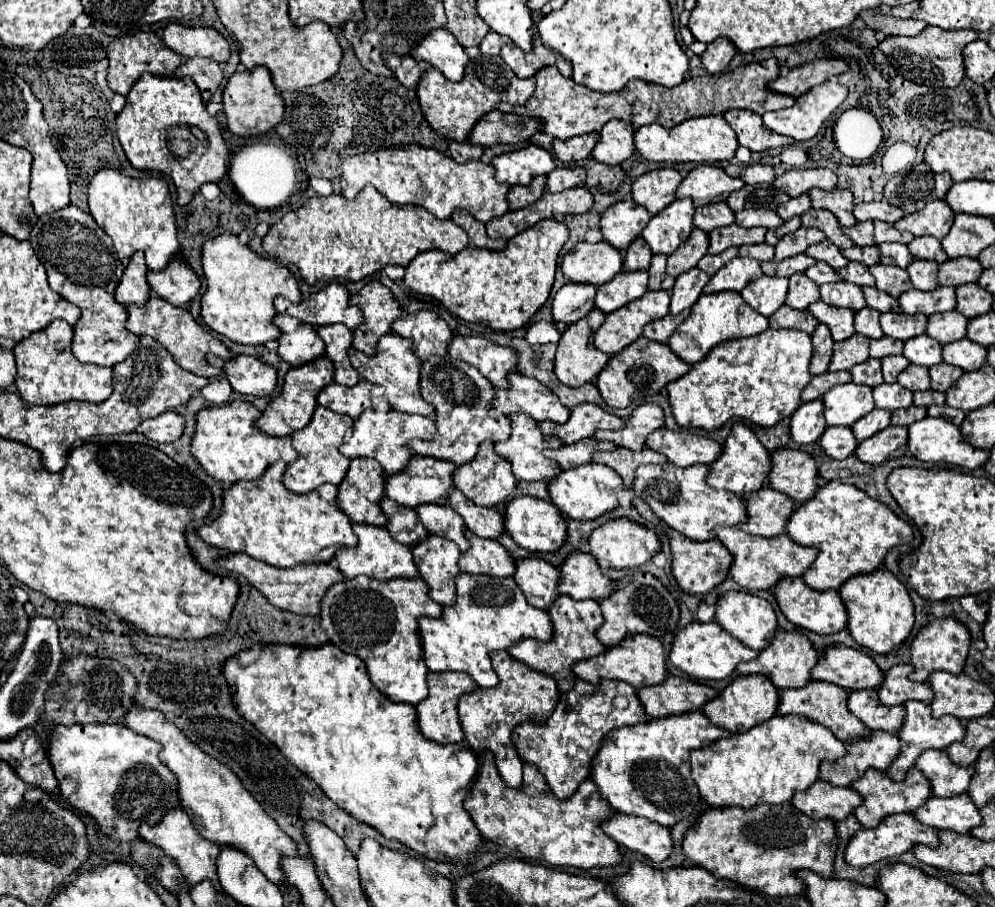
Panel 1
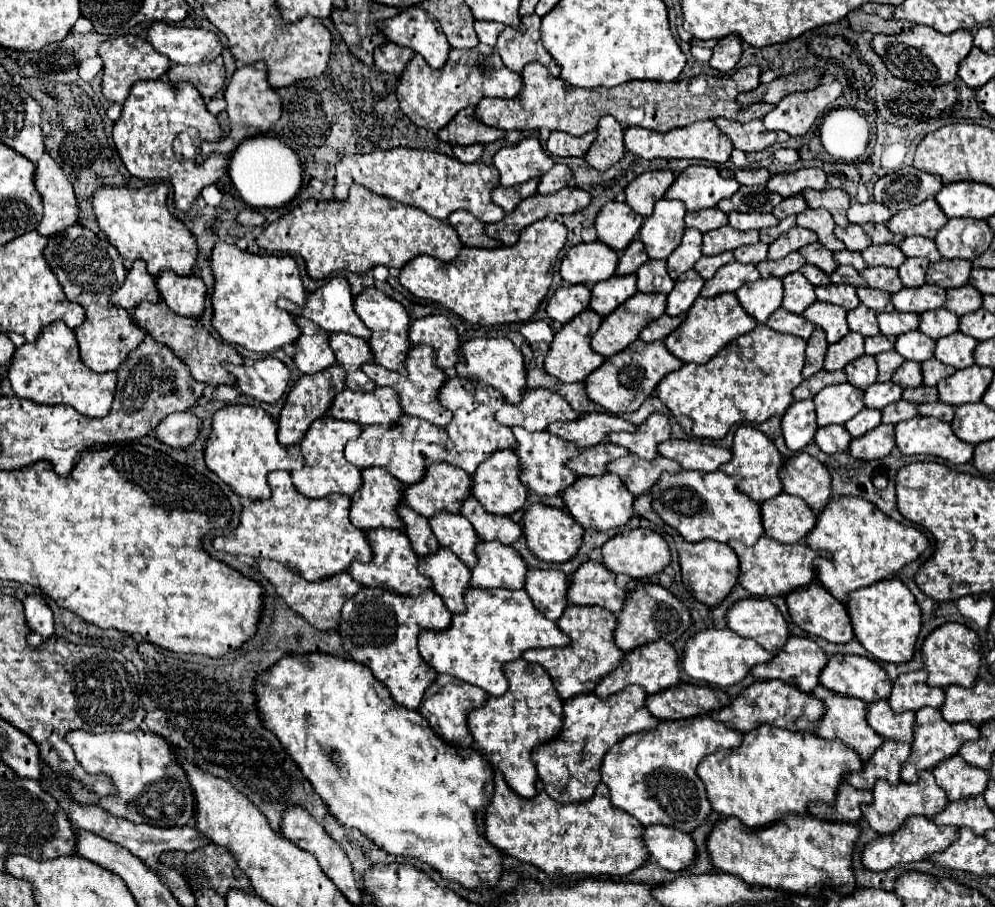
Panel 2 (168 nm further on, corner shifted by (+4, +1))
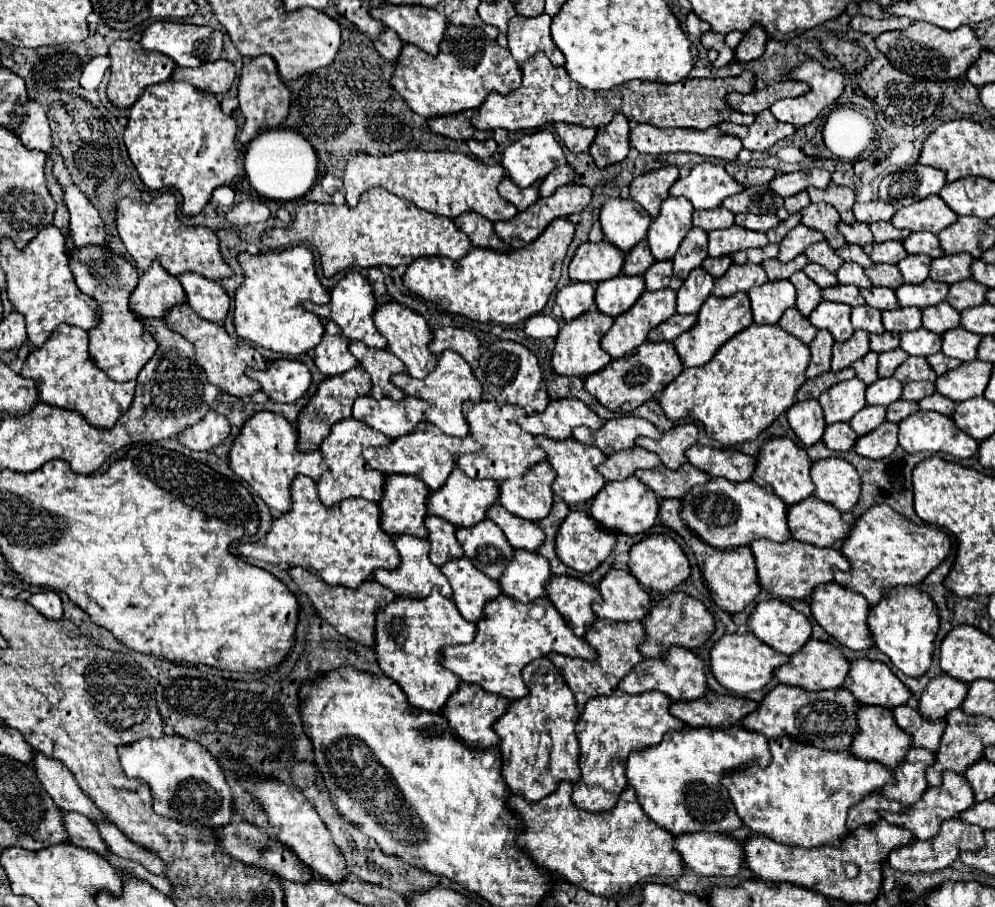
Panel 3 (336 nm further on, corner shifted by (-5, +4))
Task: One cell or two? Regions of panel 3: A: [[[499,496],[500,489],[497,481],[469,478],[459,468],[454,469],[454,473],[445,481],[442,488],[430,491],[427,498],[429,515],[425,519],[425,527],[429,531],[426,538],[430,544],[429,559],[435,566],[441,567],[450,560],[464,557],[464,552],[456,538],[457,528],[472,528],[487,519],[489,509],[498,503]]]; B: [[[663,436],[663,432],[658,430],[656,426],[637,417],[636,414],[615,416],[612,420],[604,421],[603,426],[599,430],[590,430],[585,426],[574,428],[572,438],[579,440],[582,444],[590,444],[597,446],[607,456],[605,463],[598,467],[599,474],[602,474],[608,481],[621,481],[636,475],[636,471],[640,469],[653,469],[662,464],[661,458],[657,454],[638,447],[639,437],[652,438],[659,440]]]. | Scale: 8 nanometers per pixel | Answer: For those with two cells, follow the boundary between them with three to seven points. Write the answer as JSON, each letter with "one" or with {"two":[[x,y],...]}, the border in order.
{"A":{"two":[[429,514],[438,515],[446,519],[456,528]]},"B":{"two":[[637,447],[623,449],[610,453],[607,456]]}}

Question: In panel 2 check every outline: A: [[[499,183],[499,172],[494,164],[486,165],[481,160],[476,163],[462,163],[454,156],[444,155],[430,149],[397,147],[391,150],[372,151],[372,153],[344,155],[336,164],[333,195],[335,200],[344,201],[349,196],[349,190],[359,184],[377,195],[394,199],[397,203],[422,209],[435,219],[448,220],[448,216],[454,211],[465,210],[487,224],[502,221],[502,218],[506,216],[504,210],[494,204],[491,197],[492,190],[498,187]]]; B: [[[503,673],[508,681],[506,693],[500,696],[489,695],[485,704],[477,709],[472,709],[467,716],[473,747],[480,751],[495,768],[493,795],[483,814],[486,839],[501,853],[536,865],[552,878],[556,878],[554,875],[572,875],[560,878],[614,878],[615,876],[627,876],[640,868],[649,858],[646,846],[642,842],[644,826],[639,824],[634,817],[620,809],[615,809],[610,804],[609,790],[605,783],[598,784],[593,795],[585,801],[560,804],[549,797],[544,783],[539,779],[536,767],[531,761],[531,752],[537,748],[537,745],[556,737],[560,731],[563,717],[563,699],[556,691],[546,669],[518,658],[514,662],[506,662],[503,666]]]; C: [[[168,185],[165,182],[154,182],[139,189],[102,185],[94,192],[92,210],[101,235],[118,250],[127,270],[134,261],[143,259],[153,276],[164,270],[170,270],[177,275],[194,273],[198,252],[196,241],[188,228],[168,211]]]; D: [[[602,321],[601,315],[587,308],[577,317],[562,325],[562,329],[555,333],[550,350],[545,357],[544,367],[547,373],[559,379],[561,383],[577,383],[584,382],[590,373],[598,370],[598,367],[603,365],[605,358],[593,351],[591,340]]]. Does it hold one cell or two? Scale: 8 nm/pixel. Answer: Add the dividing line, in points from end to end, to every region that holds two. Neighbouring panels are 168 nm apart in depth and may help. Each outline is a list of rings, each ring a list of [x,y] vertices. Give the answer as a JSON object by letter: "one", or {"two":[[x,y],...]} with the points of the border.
{"A":"one","B":{"two":[[495,769],[519,796],[525,798],[535,795],[534,784],[538,777]]},"C":"one","D":"one"}

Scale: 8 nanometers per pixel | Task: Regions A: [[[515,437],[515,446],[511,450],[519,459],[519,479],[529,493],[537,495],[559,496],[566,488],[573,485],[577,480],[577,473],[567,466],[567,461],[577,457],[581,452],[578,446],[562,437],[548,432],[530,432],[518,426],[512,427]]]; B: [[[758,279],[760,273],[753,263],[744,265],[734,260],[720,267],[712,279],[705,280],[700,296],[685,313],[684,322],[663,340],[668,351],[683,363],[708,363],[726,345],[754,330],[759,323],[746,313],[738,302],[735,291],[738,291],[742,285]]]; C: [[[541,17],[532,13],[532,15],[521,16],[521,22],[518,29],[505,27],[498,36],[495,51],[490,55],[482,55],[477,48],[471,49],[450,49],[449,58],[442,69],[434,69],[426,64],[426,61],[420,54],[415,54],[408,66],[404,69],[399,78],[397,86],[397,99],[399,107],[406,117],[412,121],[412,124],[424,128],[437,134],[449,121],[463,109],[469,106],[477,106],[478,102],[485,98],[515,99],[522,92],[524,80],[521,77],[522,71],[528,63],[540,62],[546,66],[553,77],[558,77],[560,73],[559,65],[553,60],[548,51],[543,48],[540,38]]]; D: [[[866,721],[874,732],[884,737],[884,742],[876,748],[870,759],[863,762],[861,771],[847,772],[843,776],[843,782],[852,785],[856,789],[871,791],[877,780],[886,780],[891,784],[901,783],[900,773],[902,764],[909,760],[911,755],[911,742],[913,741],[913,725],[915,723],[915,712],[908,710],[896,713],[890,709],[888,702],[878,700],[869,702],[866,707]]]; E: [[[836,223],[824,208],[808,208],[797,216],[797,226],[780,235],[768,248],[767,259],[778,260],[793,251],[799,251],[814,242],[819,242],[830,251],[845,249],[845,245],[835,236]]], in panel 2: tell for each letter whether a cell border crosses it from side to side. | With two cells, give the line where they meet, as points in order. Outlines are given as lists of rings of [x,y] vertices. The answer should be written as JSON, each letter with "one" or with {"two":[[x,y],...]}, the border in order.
{"A":"one","B":{"two":[[734,293],[724,292],[713,297],[700,296]]},"C":{"two":[[494,51],[511,70],[520,74]]},"D":{"two":[[884,740],[893,739],[910,744]]},"E":{"two":[[797,226],[804,226],[811,230],[817,236],[818,241]]}}

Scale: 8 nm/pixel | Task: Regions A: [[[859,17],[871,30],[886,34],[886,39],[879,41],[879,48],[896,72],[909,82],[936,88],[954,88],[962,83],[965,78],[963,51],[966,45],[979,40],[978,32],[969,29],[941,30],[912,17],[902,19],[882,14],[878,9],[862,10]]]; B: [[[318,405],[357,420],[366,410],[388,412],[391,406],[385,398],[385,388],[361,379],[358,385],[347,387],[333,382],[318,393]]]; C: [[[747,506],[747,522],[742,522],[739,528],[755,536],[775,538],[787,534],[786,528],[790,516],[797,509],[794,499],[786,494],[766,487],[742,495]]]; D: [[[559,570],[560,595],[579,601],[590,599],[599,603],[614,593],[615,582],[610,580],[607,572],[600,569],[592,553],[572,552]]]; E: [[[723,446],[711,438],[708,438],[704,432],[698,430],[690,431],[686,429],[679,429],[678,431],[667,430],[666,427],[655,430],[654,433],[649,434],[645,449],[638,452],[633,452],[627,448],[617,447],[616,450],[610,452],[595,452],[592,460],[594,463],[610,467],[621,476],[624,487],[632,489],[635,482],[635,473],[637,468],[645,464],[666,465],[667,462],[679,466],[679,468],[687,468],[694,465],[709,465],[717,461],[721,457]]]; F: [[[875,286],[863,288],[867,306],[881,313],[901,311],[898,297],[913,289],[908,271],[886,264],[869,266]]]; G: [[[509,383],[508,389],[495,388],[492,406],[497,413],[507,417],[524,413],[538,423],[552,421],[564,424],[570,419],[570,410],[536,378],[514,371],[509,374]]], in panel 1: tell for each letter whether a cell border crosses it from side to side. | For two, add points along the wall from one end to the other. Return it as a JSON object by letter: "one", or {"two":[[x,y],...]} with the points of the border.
{"A":{"two":[[927,25],[915,35],[887,36]]},"B":"one","C":"one","D":"one","E":{"two":[[645,447],[647,446],[657,451],[668,461]]},"F":{"two":[[874,286],[882,291],[886,291],[897,299]]},"G":"one"}

